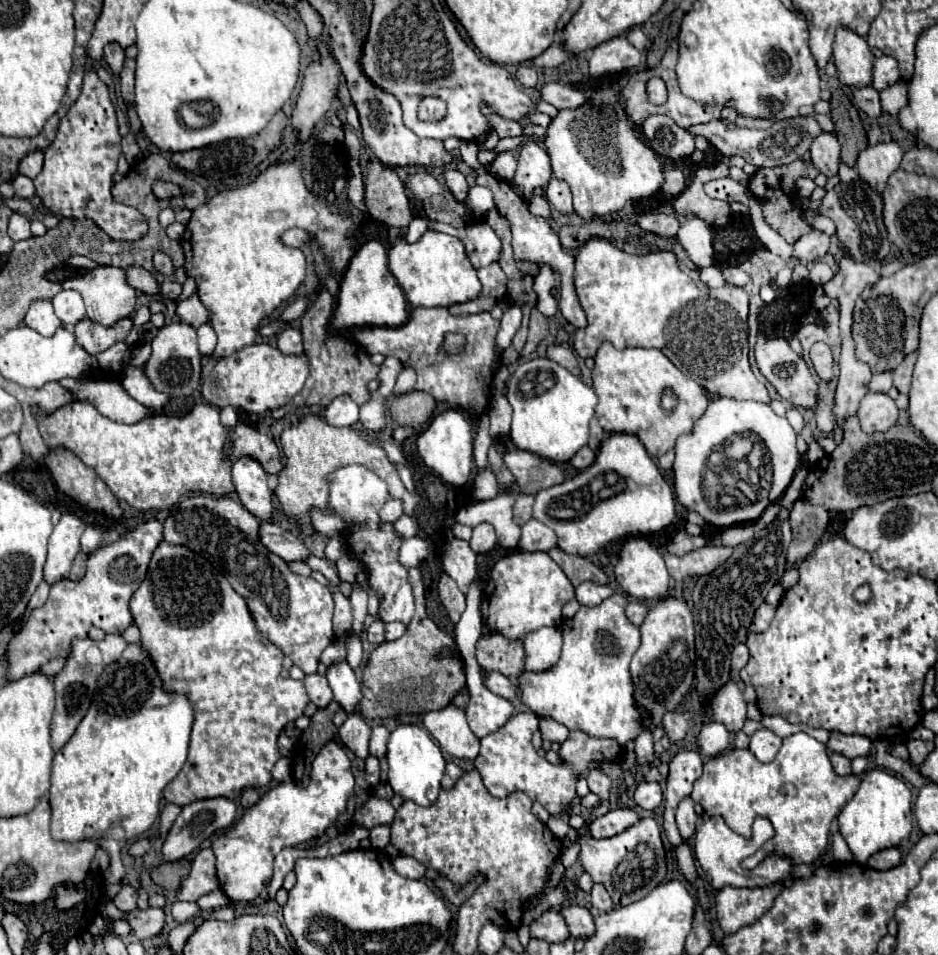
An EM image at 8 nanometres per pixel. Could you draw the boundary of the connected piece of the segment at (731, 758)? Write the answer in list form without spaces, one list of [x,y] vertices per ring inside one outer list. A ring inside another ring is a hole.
[[[799,731],[783,739],[783,747],[771,763],[759,763],[745,749],[727,749],[711,757],[703,763],[703,775],[695,781],[691,797],[705,813],[721,815],[735,833],[747,839],[751,839],[755,817],[767,817],[771,821],[775,829],[773,839],[743,859],[741,867],[753,869],[767,855],[783,855],[793,865],[811,865],[825,855],[831,821],[845,807],[847,799],[855,795],[859,783],[859,775],[835,775],[826,745]]]

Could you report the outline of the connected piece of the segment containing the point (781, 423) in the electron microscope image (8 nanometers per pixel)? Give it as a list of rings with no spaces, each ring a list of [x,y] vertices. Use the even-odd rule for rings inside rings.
[[[713,399],[707,407],[707,411],[695,421],[695,427],[691,433],[681,435],[677,439],[677,457],[675,457],[675,465],[673,465],[673,475],[675,475],[675,495],[679,499],[681,505],[685,505],[689,511],[697,511],[701,513],[709,523],[719,525],[719,527],[731,527],[737,523],[747,523],[747,521],[755,521],[759,519],[759,515],[765,511],[765,507],[769,503],[775,503],[787,489],[787,485],[793,479],[795,469],[799,467],[801,455],[797,453],[795,447],[795,439],[797,433],[795,429],[789,425],[789,421],[785,417],[779,417],[773,413],[773,409],[765,403],[757,403],[757,401],[735,401],[735,399]],[[735,433],[757,433],[763,443],[767,445],[769,457],[771,457],[771,465],[773,465],[773,483],[769,489],[769,495],[764,500],[758,500],[754,503],[747,505],[747,507],[727,507],[727,509],[715,509],[711,507],[705,497],[703,497],[703,469],[707,463],[709,453],[713,451],[713,447],[721,445],[725,439],[729,439]]]

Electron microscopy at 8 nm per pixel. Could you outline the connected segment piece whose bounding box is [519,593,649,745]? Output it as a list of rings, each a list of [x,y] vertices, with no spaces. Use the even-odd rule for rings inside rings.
[[[611,595],[597,607],[581,607],[575,617],[563,619],[559,625],[559,631],[563,635],[563,649],[559,661],[541,673],[523,671],[519,677],[519,695],[527,709],[531,709],[539,717],[555,719],[557,723],[565,725],[571,731],[583,731],[597,739],[615,739],[617,743],[625,745],[627,741],[635,739],[641,731],[647,729],[643,723],[649,719],[647,711],[635,703],[635,685],[631,683],[629,663],[633,653],[637,651],[641,643],[639,627],[635,627],[627,615],[625,615],[627,599],[625,595]]]

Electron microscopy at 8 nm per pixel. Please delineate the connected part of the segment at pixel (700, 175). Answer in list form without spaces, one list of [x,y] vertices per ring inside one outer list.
[[[725,163],[711,167],[701,167],[693,179],[693,183],[675,199],[673,207],[677,211],[677,215],[697,215],[701,219],[705,219],[711,225],[725,225],[729,221],[729,203],[719,201],[719,199],[711,199],[705,195],[703,191],[703,183],[711,181],[711,179],[719,179],[723,177],[723,167],[727,167]]]

